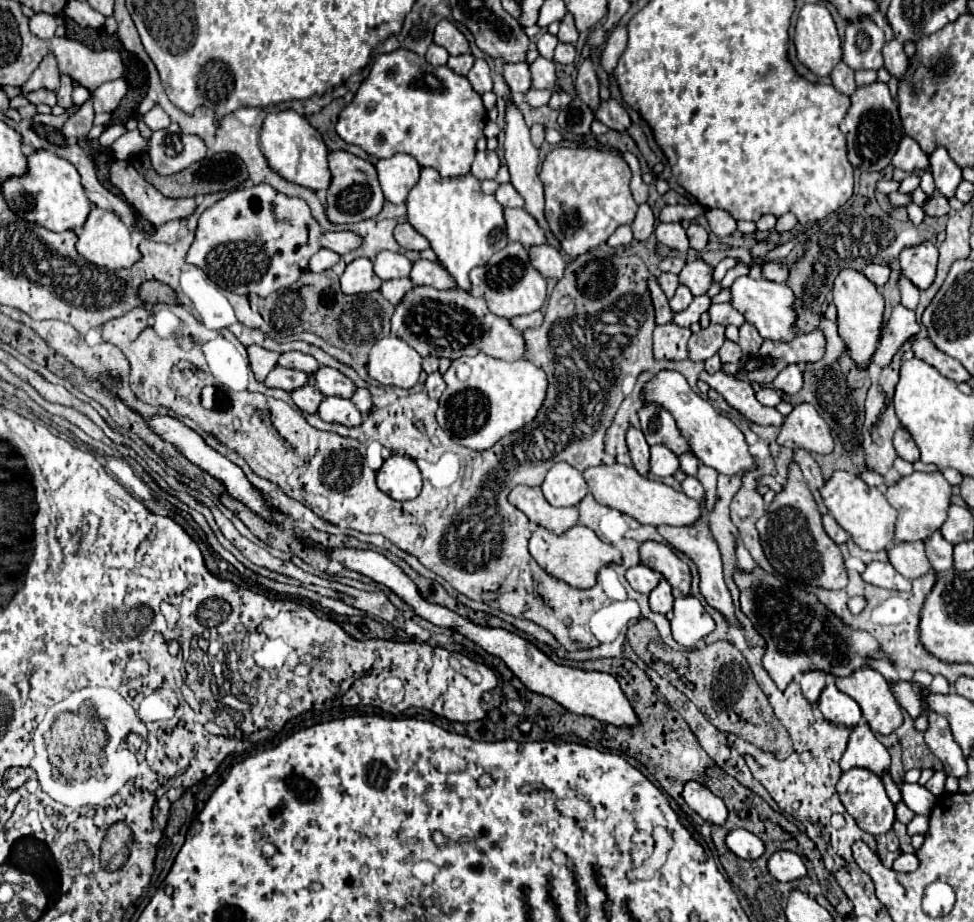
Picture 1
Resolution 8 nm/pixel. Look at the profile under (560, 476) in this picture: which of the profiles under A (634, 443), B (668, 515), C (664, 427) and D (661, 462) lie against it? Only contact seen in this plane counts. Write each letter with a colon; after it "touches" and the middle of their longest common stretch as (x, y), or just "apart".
A: apart
B: touches (585, 481)
C: apart
D: apart

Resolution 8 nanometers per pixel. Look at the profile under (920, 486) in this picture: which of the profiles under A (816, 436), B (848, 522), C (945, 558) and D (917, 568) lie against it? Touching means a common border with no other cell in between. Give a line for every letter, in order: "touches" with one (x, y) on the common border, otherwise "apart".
A: apart
B: touches (896, 517)
C: touches (931, 535)
D: touches (909, 542)

